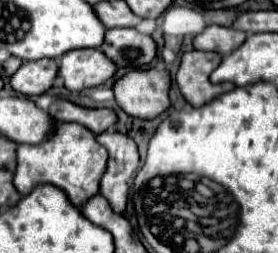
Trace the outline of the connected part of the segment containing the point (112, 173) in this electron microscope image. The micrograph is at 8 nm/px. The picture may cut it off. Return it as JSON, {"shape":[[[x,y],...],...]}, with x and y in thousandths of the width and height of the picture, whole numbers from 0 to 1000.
{"shape":[[[371,522],[349,553],[392,601],[392,648],[363,711],[363,767],[392,791],[399,822],[435,846],[457,822],[464,727],[500,664],[493,569],[435,522]]]}

